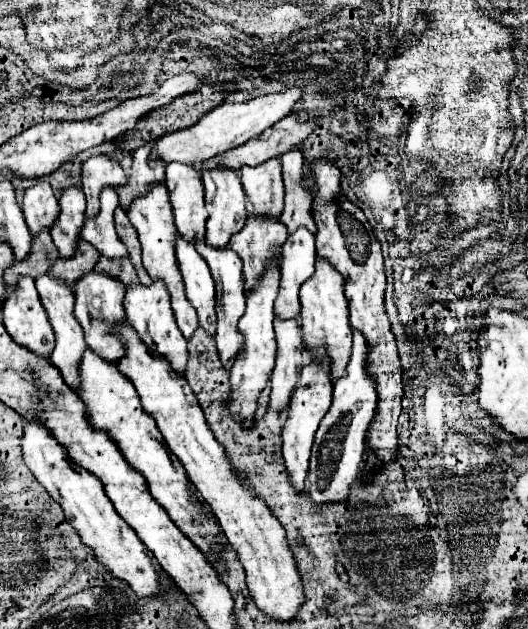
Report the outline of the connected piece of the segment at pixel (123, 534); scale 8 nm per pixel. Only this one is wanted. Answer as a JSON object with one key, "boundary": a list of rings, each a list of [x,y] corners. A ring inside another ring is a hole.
{"boundary":[[[23,417],[23,461],[35,479],[45,487],[45,491],[63,507],[65,519],[77,529],[81,541],[95,551],[95,557],[119,579],[127,581],[135,595],[151,597],[159,591],[159,573],[155,571],[151,557],[137,537],[137,533],[115,513],[111,499],[107,497],[103,483],[87,469],[75,465],[71,461],[67,449],[61,449],[61,443],[53,437],[53,433],[39,421],[39,419],[25,419]]]}

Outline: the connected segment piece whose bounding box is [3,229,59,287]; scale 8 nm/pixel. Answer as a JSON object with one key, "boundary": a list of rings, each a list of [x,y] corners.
{"boundary":[[[41,229],[37,235],[33,235],[31,253],[27,255],[27,259],[13,261],[13,265],[5,269],[3,277],[5,277],[7,287],[13,285],[19,275],[37,277],[41,273],[47,273],[51,267],[51,261],[55,261],[55,257],[59,257],[59,253],[51,241],[51,235],[47,233],[47,229]]]}

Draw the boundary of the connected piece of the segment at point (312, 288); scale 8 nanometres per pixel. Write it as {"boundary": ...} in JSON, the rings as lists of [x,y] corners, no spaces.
{"boundary":[[[321,257],[315,263],[315,273],[301,287],[301,333],[305,347],[315,355],[331,357],[331,377],[339,379],[345,375],[345,367],[351,355],[351,325],[347,313],[347,299],[343,293],[343,279],[329,261]]]}

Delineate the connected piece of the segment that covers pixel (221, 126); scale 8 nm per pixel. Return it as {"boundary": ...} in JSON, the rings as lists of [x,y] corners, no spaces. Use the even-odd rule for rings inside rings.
{"boundary":[[[289,87],[281,93],[261,95],[243,103],[223,103],[215,107],[211,113],[207,113],[203,119],[199,119],[195,125],[161,137],[153,147],[153,157],[161,157],[167,163],[179,161],[179,163],[189,163],[189,165],[195,161],[211,159],[219,153],[225,153],[233,147],[247,143],[251,137],[257,137],[259,133],[275,125],[275,121],[281,121],[285,115],[291,113],[293,105],[301,101],[301,95],[303,95],[301,87]]]}

